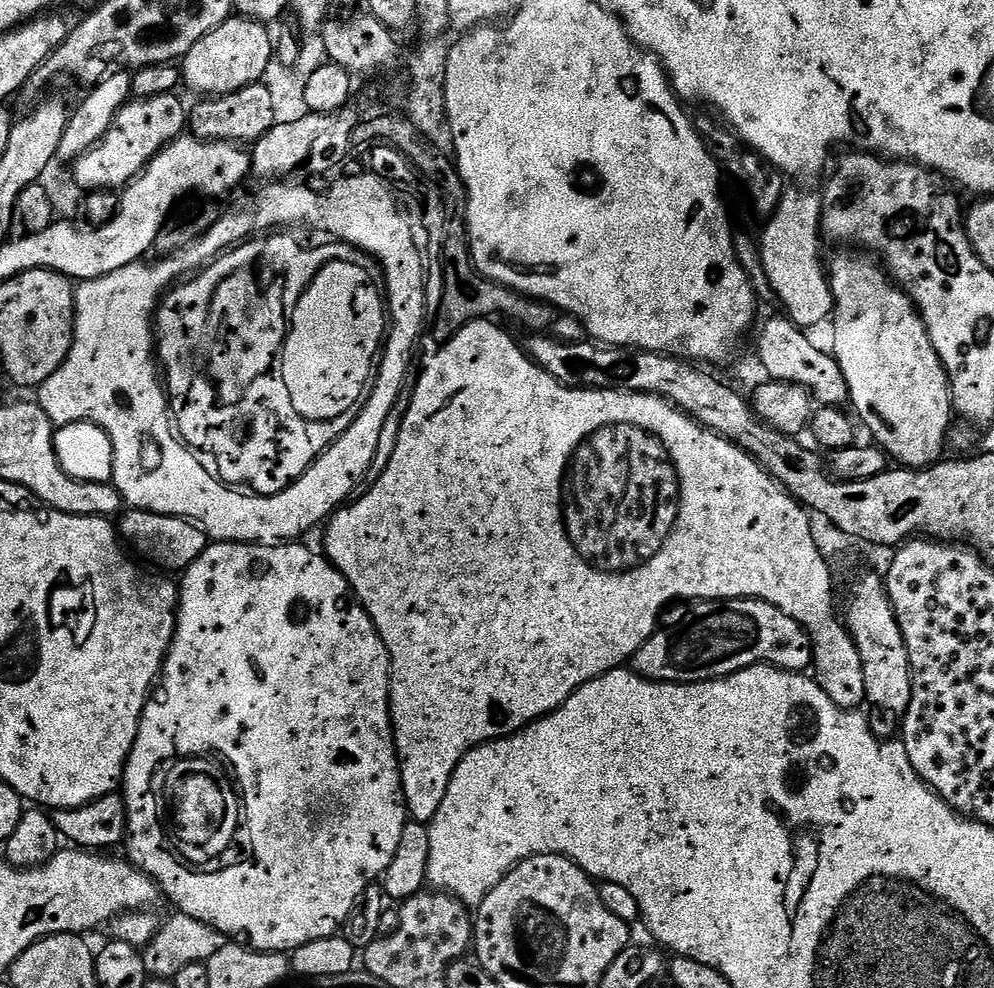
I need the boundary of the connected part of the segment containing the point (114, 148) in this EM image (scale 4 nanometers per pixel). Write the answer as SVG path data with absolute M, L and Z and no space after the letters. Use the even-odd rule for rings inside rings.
M167 92L166 94L158 94L154 98L135 98L128 101L120 112L114 118L114 122L110 126L110 130L106 130L106 134L98 143L91 148L90 151L82 153L74 162L76 175L74 180L81 189L84 190L120 190L132 183L144 167L147 166L157 154L165 148L172 140L177 140L185 131L188 123L188 112L186 104L179 100L179 95Z

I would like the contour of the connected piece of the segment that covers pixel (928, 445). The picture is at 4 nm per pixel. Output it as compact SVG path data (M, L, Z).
M856 250L837 252L840 253L833 258L832 265L829 263L826 268L828 282L832 286L830 351L842 370L842 378L846 378L848 400L856 407L869 434L876 439L873 441L897 465L914 469L931 468L945 455L944 440L946 444L954 424L952 389L946 370L930 342L930 334L922 322L920 311L903 288L877 261L877 265L872 261L875 259L871 255Z

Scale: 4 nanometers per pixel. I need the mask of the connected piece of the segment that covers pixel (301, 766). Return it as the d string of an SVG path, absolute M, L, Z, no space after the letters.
M212 542L184 569L184 581L178 584L176 633L159 674L158 687L144 707L136 741L124 767L122 795L128 811L127 859L155 882L163 899L168 899L177 913L204 922L224 933L229 941L243 944L254 952L288 954L306 942L337 935L350 910L354 910L357 898L377 883L394 861L403 828L410 821L392 730L392 660L368 611L353 596L346 578L327 556L316 552L311 552L304 542Z

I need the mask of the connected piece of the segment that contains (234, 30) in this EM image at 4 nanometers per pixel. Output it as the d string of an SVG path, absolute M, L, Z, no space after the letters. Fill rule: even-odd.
M229 18L210 30L184 55L182 80L204 98L225 96L251 84L259 84L267 63L274 56L274 36L263 23L245 18Z

